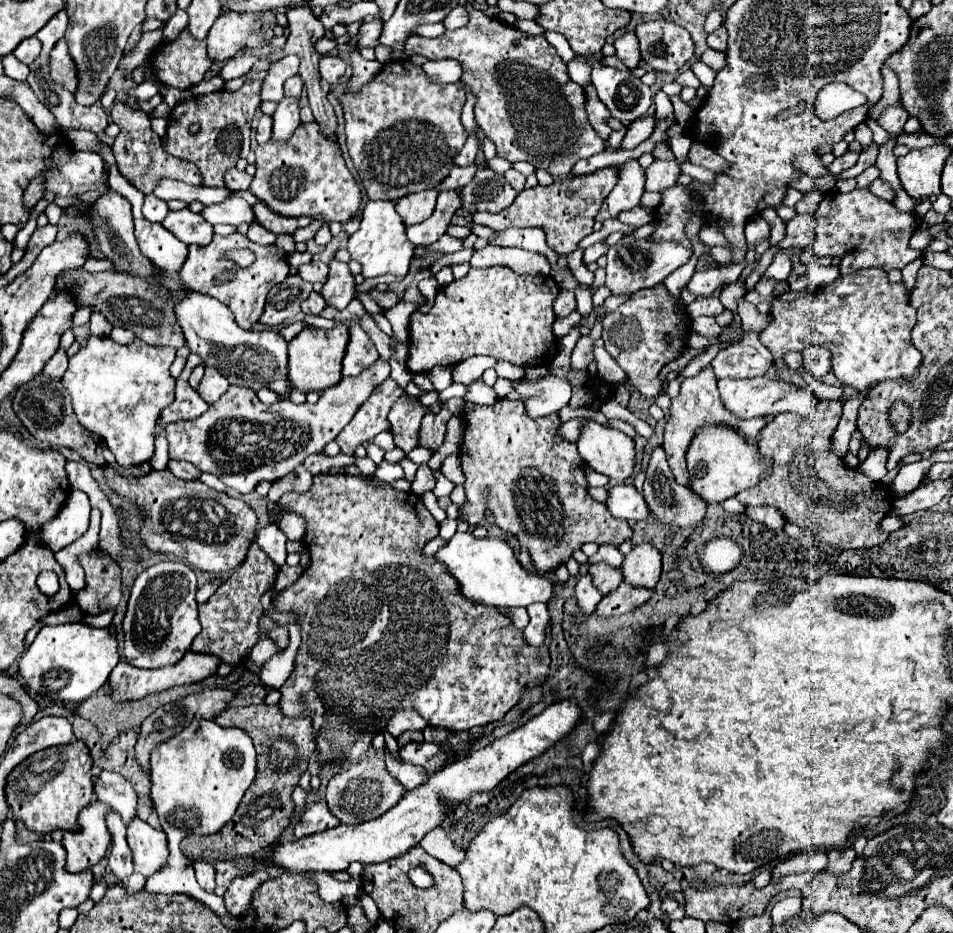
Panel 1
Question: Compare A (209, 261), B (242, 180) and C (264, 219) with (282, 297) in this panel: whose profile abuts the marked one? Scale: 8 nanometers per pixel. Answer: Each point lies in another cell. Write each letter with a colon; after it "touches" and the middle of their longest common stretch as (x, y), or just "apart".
A: touches (267, 295)
B: apart
C: apart

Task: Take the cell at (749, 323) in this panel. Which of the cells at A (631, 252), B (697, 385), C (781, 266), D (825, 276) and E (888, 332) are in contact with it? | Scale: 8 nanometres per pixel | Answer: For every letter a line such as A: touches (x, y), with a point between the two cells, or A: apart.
A: apart
B: apart
C: apart
D: apart
E: touches (768, 324)

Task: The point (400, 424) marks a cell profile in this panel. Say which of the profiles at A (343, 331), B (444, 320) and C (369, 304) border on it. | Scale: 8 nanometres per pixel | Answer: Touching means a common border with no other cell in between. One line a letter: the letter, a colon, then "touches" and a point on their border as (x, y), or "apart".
A: apart
B: apart
C: apart

